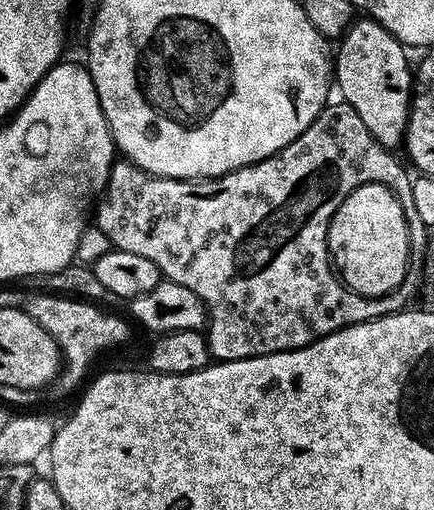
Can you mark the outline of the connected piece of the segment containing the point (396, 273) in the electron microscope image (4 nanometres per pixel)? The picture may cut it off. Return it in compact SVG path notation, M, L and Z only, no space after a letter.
M357 185L329 224L329 260L343 284L360 297L382 297L398 289L411 264L407 219L385 185Z

